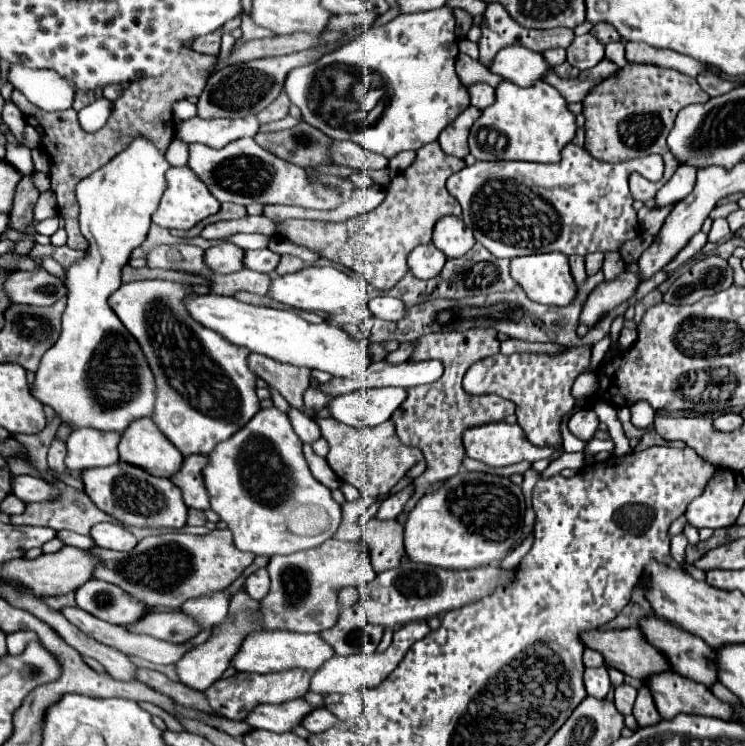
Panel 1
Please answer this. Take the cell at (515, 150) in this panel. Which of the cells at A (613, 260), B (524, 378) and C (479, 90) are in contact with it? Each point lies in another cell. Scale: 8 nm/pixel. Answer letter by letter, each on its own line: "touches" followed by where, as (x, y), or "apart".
A: apart
B: apart
C: touches (493, 102)

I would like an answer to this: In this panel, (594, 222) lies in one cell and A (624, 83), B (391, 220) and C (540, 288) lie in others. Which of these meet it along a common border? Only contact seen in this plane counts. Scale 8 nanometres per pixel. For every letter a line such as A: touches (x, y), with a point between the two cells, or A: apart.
A: touches (633, 172)
B: touches (451, 194)
C: touches (541, 253)

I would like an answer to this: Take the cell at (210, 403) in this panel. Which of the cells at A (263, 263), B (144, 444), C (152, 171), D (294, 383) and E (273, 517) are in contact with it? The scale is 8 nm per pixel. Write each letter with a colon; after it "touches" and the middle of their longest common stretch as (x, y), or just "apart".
A: apart
B: touches (166, 437)
C: touches (136, 342)
D: touches (249, 366)
E: touches (233, 434)

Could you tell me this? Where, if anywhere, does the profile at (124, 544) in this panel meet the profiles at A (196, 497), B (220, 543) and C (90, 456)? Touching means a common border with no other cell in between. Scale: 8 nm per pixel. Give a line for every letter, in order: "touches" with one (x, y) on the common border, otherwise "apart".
A: apart
B: touches (116, 550)
C: apart

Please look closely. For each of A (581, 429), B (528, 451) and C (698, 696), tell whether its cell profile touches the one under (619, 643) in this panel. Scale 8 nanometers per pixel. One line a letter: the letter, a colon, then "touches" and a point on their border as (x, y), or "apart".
A: apart
B: apart
C: touches (656, 673)

